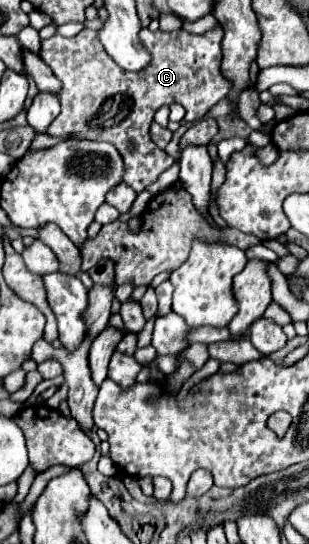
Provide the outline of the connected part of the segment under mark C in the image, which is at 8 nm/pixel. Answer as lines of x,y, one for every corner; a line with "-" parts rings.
214,28
206,34
190,34
186,30
174,30
174,32
164,32
164,30
140,30
140,40
146,46
146,50
152,56
152,62
142,68
140,72
126,72
122,70
108,52
104,52
104,46
96,40
94,30
82,30
80,34
72,38
64,36
52,36
48,40
42,40
40,44
40,58
52,68
54,76
62,82
62,88
58,92
58,98
62,102
62,112
54,118
54,122
48,126
50,136
66,136
74,134
78,138
88,138
88,140
106,140
112,142
118,152
124,156
124,164
128,164
128,172
124,174
124,182
132,186
138,194
146,190
156,178
168,170
174,164
174,158
165,151
159,149
148,134
150,122
156,114
156,110
164,104
182,104
186,108
186,120
200,120
206,116
206,112
222,100
232,84
228,78
222,74
222,38
224,32
220,28

